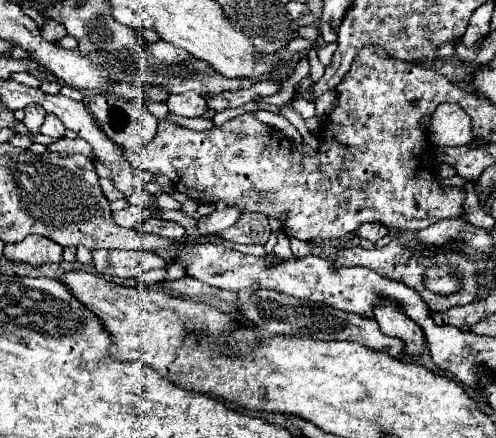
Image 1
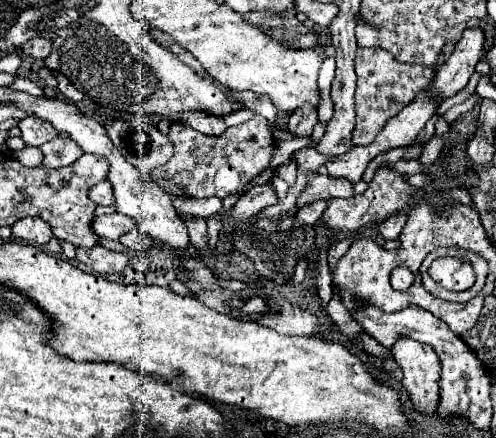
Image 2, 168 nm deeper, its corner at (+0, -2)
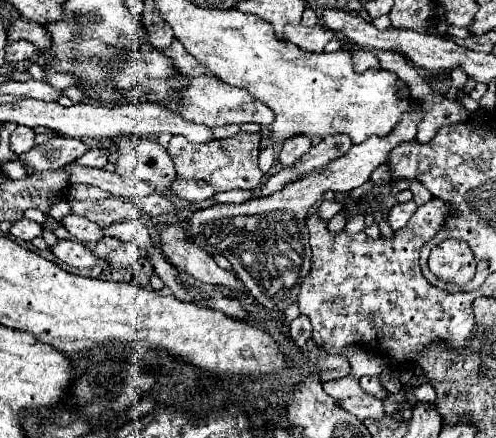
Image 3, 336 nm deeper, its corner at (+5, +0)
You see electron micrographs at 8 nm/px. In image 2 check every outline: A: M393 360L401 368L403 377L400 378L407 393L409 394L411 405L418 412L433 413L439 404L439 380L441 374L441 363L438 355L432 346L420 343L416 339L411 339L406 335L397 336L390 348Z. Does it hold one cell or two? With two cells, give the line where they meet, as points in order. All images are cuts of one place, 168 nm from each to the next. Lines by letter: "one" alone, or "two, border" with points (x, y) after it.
A: one

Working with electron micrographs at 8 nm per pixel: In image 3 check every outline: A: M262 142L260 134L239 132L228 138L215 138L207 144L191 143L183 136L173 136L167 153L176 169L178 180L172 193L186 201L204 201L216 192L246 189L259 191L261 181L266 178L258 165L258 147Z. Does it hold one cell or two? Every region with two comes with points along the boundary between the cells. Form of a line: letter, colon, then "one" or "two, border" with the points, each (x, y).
A: two, border (178, 180), (200, 179), (216, 191)

